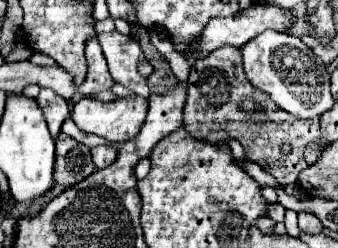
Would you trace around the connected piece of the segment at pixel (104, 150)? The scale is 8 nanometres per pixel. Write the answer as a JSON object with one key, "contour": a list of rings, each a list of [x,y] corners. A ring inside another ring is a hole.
{"contour":[[[102,145],[102,147],[92,149],[90,153],[92,153],[92,161],[94,161],[94,165],[96,165],[98,169],[102,169],[102,167],[110,165],[110,163],[116,159],[118,149],[116,149],[114,145]]]}

